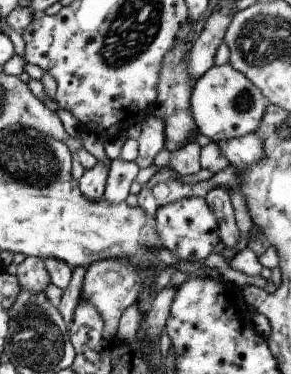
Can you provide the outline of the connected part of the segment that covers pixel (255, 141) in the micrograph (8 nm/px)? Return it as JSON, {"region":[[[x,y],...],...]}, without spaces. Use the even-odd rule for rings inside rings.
{"region":[[[255,133],[238,136],[232,140],[220,140],[217,144],[230,165],[238,170],[257,164],[257,161],[265,156],[263,140]]]}

